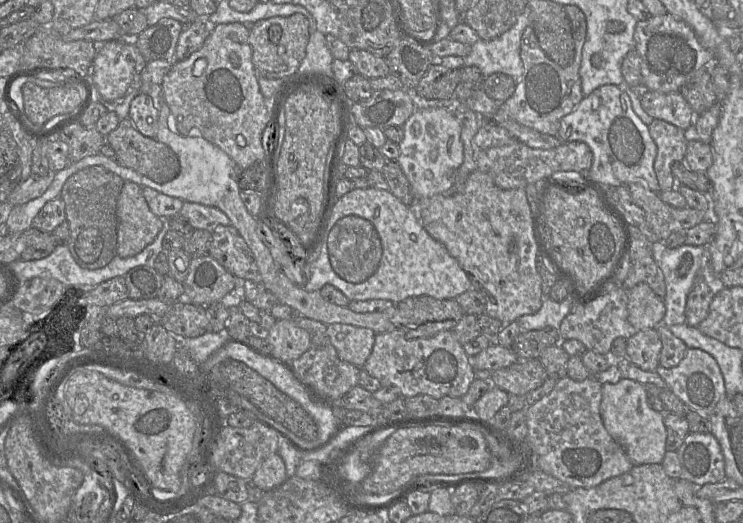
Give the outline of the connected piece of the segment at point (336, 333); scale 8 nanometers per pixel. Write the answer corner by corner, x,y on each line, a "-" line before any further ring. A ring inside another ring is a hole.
334,323
327,326
327,336
341,360
362,369
371,354
376,334
369,328

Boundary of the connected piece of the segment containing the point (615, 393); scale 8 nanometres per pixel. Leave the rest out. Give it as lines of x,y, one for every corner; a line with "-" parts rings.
622,378
616,384
602,385
600,415
603,425
634,466
661,464
667,451
667,431
663,422
665,413
653,410
647,398
645,386
630,379

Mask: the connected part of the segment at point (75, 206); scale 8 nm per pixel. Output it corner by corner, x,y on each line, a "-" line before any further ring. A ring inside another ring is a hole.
89,166
71,175
64,183
60,198
65,205
65,218
69,225
68,249
76,263
85,269
105,267
115,256
117,247
116,201
124,181
101,166

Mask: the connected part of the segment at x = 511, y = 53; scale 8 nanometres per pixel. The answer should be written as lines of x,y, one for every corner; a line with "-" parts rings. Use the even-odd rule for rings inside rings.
526,5
514,26
494,40
479,39
471,45
470,53
464,58
464,67
476,66
484,77
494,73
510,76
517,84
523,74
520,57
521,37
530,26
530,14

